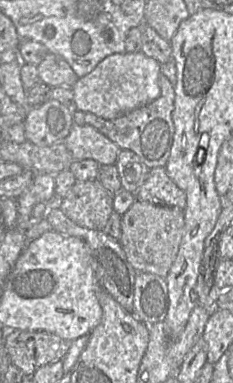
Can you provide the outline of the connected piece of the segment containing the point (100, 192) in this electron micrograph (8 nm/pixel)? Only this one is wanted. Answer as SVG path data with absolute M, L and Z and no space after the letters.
M98 179L76 182L59 209L79 226L103 231L113 212L113 195Z

